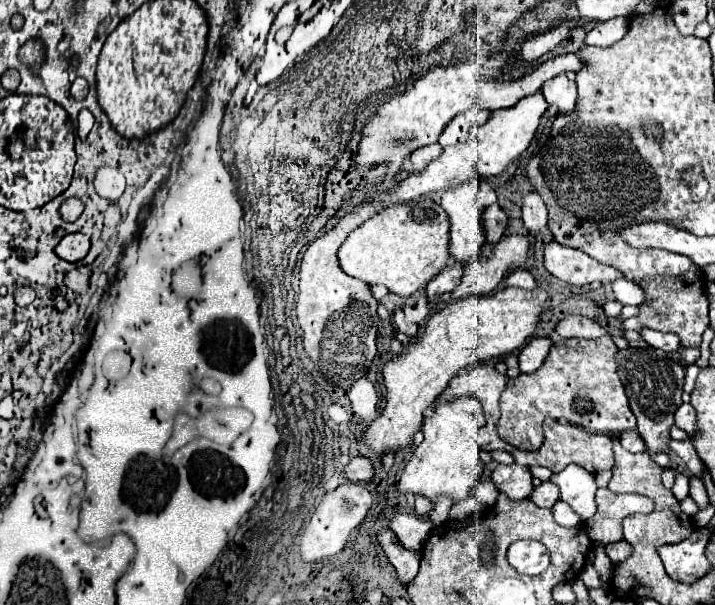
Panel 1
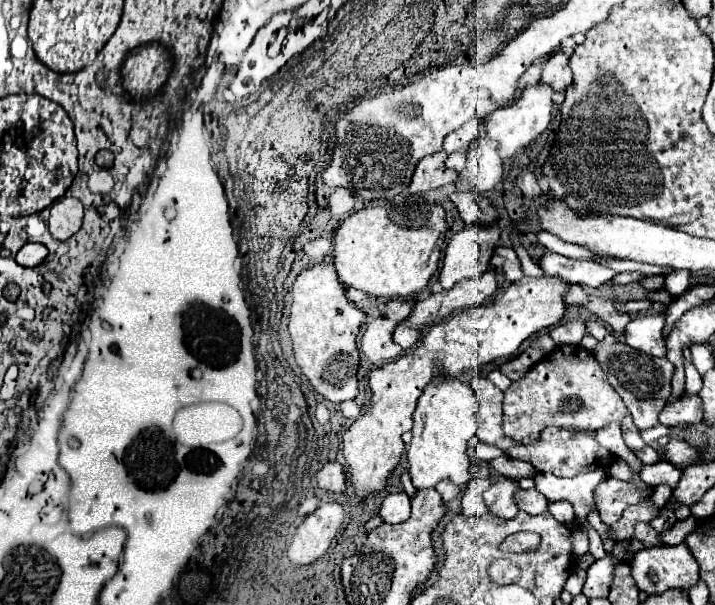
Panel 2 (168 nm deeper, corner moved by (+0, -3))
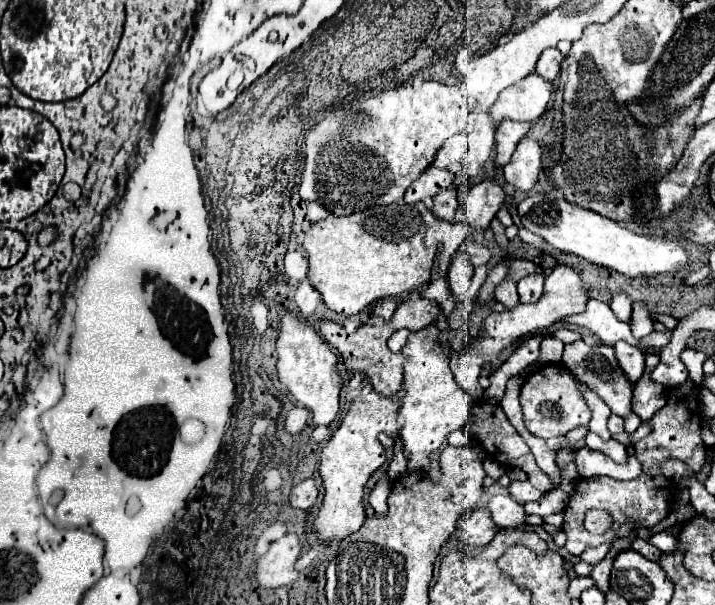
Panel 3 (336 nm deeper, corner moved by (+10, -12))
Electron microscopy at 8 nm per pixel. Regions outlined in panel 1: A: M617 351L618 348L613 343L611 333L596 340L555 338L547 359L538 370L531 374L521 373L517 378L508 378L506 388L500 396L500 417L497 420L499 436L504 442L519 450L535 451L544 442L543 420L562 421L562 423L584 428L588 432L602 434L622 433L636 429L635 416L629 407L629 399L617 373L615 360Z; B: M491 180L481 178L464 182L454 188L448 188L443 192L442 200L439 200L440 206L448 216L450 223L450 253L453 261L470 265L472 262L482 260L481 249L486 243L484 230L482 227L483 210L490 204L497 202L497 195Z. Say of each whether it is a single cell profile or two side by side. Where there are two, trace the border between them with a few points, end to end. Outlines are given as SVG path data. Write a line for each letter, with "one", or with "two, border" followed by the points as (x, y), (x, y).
A: one
B: one

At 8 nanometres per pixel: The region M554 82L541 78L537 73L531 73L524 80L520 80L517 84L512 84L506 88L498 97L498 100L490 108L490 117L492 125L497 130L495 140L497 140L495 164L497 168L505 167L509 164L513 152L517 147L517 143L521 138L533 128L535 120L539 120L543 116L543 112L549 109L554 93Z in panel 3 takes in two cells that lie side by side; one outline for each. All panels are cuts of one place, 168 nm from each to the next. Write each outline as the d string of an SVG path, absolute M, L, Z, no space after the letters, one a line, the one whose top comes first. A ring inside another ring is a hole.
M531 73L524 80L512 84L498 97L490 108L492 125L498 127L503 119L519 123L531 123L539 120L543 112L549 109L554 93L554 82Z
M503 119L499 123L499 126L495 128L497 132L494 134L497 140L497 156L495 156L497 168L503 169L506 164L509 164L517 143L533 128L533 125L533 122L519 123L511 119Z

